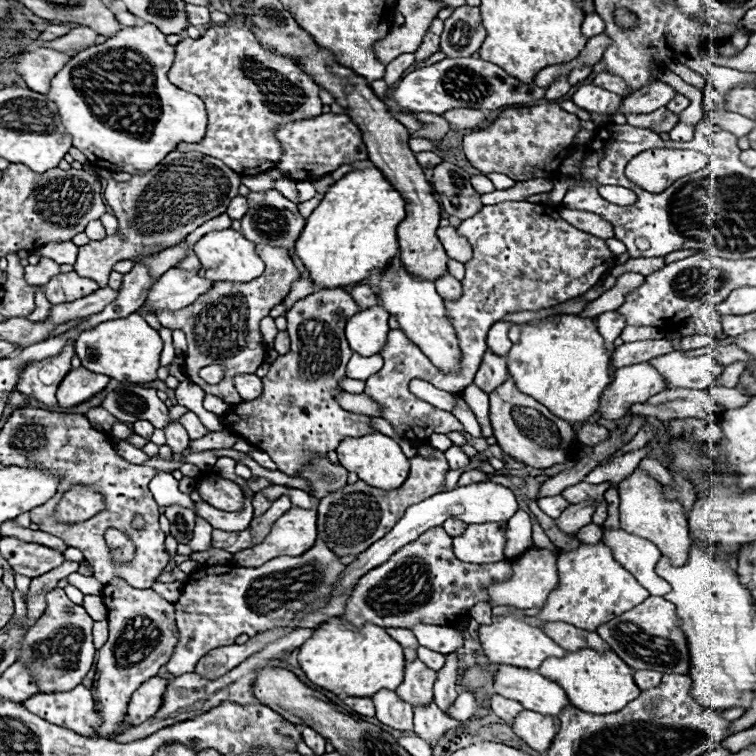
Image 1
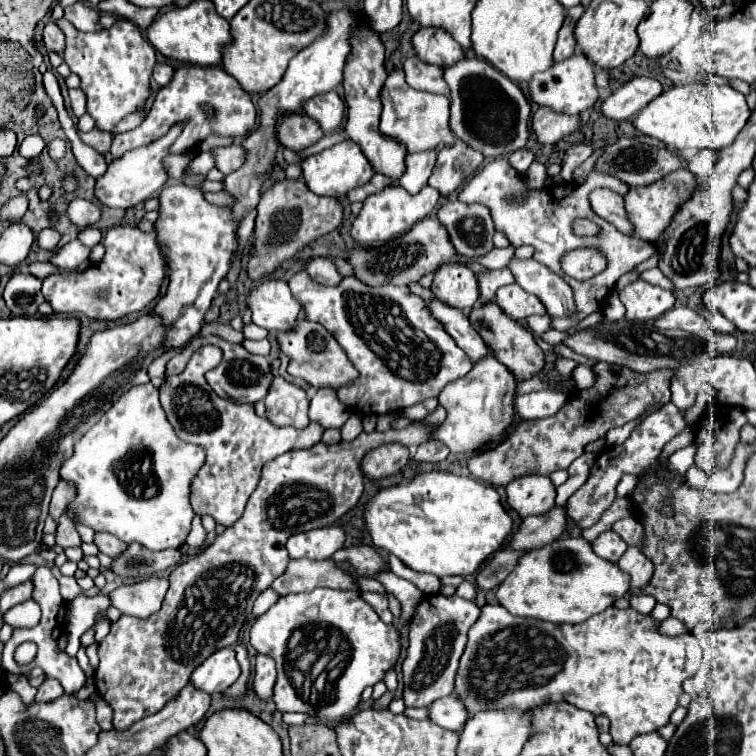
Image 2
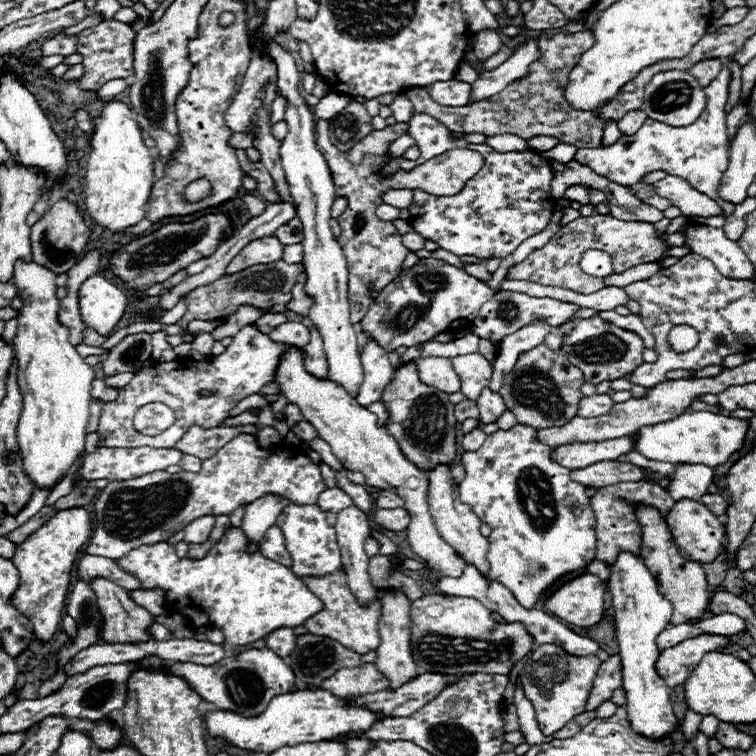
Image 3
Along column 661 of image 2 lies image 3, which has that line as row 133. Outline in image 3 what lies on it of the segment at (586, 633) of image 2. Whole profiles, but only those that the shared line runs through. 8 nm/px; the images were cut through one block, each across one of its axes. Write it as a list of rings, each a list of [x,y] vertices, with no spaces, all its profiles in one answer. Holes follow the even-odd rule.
[[[720,70],[716,80],[708,84],[706,96],[708,104],[706,110],[700,114],[700,118],[690,124],[688,128],[672,128],[668,124],[660,124],[656,120],[646,120],[638,132],[632,136],[620,136],[618,142],[612,146],[598,146],[598,148],[580,148],[574,156],[580,164],[586,164],[590,170],[594,170],[600,176],[606,176],[608,180],[622,184],[622,186],[632,186],[640,182],[646,174],[662,170],[672,176],[680,176],[688,180],[694,188],[700,192],[712,196],[720,206],[724,208],[724,218],[734,212],[734,204],[722,200],[718,196],[718,186],[720,178],[724,176],[728,168],[728,134],[726,134],[726,102],[728,102],[728,82],[730,82],[732,72],[730,70]]]

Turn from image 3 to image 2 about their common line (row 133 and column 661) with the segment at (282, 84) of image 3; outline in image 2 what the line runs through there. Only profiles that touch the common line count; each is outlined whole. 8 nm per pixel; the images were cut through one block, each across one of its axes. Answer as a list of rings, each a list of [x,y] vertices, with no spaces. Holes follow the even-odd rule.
[[[636,280],[620,290],[620,300],[626,306],[628,320],[650,320],[662,316],[674,306],[674,294],[644,280]]]

